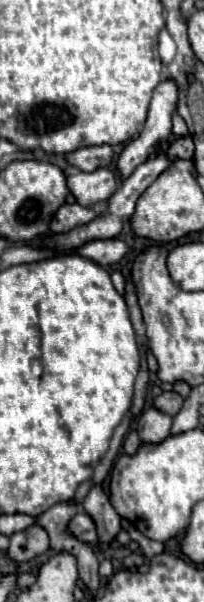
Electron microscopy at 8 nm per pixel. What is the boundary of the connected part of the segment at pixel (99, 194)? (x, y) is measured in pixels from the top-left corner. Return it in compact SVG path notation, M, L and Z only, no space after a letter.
M99 168L95 172L77 172L67 176L67 188L81 206L95 206L109 200L117 190L117 180L113 170Z

